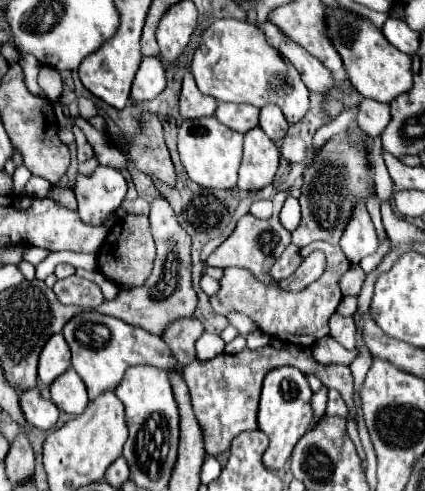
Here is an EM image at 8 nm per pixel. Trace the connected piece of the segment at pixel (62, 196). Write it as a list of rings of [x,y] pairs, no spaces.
[[[52,187],[48,197],[61,203],[64,207],[73,211],[77,210],[77,200],[73,190],[61,187]]]

